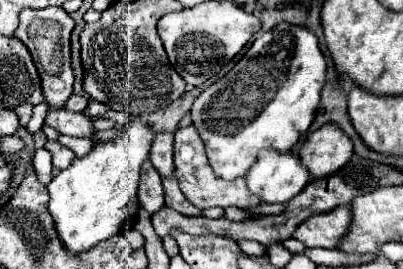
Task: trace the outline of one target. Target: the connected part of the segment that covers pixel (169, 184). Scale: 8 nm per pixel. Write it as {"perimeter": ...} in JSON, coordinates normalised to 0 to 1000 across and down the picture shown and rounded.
{"perimeter":[[[412,654],[412,662],[402,662],[402,691],[407,691],[407,721],[412,721],[412,766],[442,781],[442,788],[457,796],[457,803],[496,803],[496,781],[486,781],[481,758],[471,758],[471,751],[452,729],[452,714],[447,714],[447,699],[442,699],[437,654]]]}

